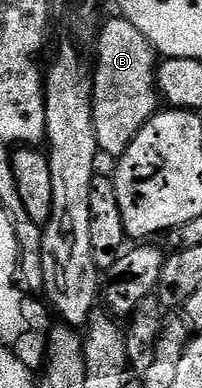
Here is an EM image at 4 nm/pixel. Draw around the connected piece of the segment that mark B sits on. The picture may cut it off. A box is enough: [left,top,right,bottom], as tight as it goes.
[92,17,162,157]

